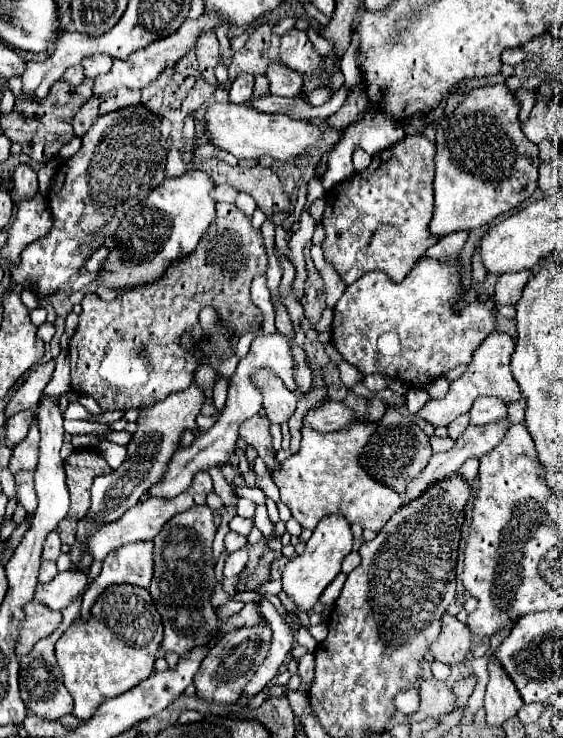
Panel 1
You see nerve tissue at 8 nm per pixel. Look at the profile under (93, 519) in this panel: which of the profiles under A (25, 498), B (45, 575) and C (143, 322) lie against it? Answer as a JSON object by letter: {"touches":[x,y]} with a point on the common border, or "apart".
{"A":"apart","B":"apart","C":{"touches":[166,396]}}

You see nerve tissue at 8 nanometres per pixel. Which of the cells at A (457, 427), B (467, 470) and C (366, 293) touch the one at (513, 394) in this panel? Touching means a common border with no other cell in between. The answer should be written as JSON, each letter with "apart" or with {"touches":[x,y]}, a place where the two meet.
{"A":{"touches":[456,417]},"B":"apart","C":{"touches":[478,346]}}

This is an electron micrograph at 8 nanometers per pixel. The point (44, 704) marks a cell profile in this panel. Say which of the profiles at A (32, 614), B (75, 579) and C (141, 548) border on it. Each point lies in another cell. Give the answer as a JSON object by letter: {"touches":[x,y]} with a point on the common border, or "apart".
{"A":{"touches":[44,637]},"B":{"touches":[70,602]},"C":{"touches":[80,606]}}

